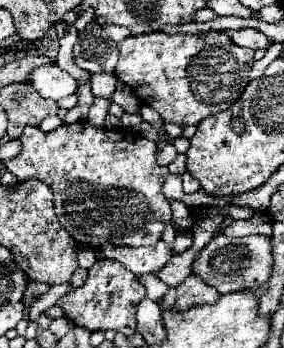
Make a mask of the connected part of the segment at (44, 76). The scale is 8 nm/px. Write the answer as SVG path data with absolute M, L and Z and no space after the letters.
M42 65L32 69L28 81L32 89L36 89L36 93L44 99L58 101L76 93L76 79L70 73L64 73L58 65Z

